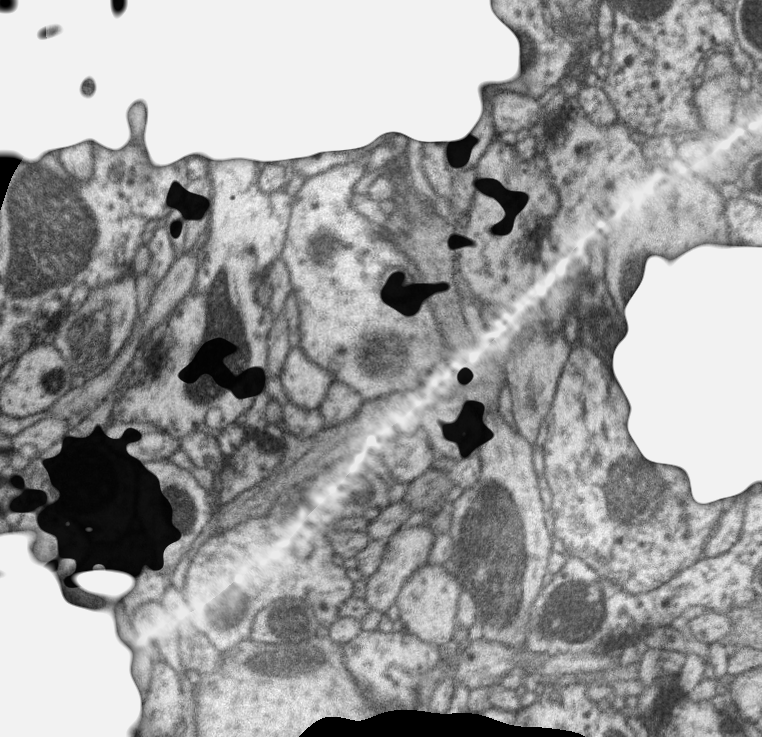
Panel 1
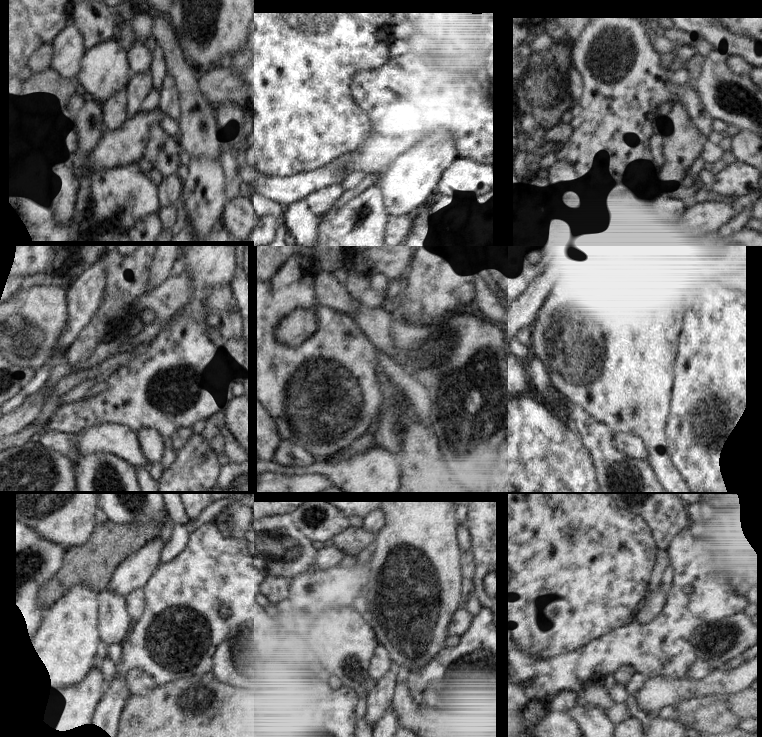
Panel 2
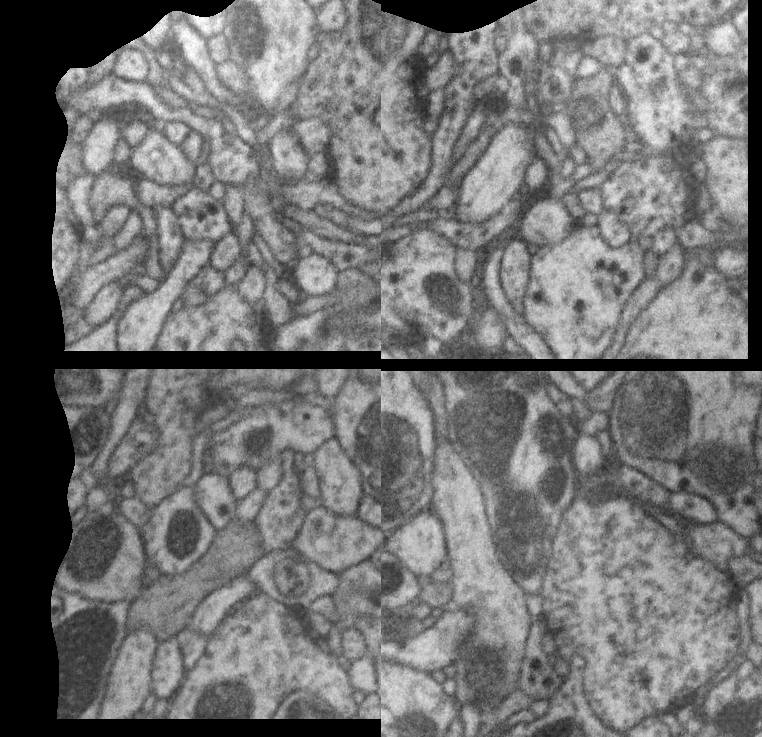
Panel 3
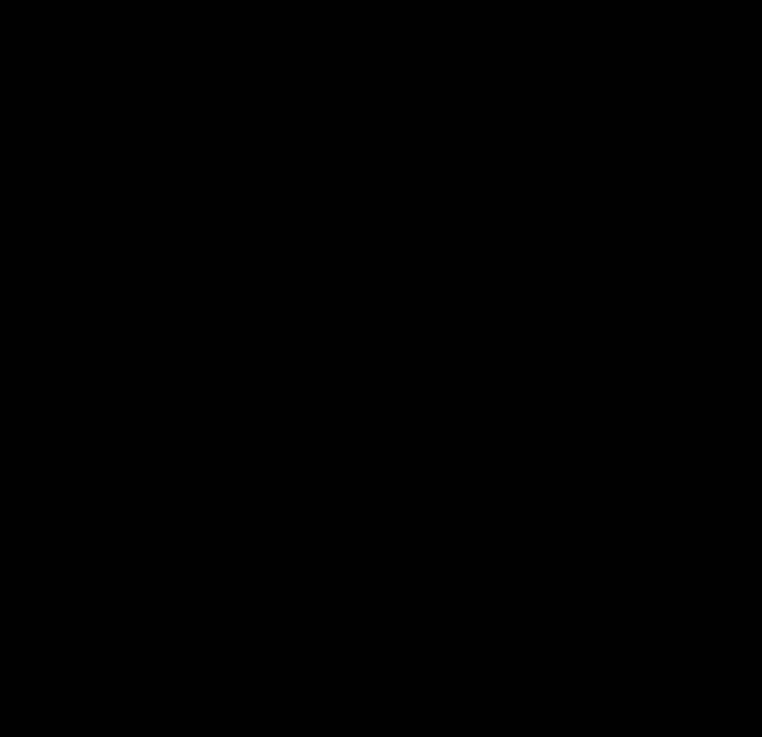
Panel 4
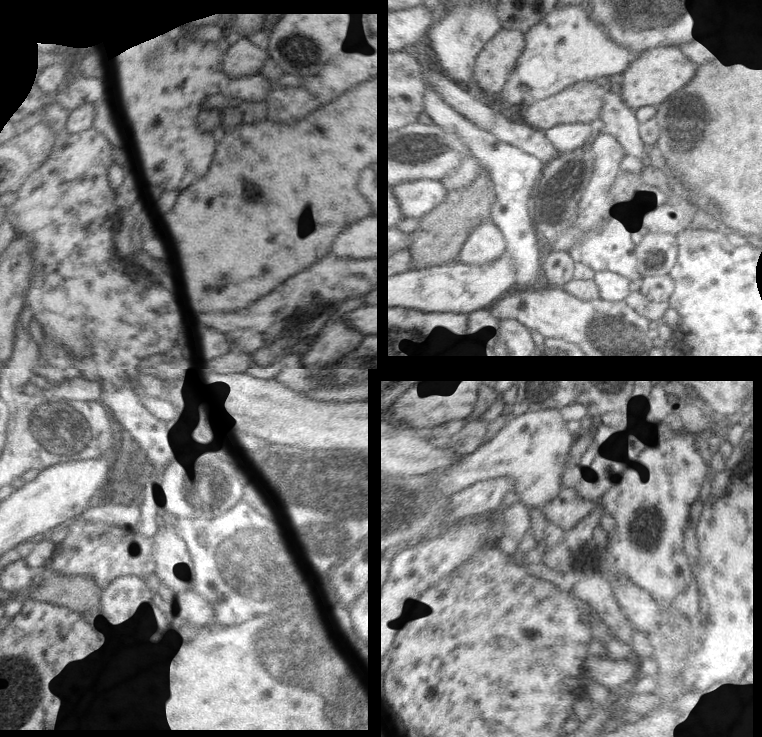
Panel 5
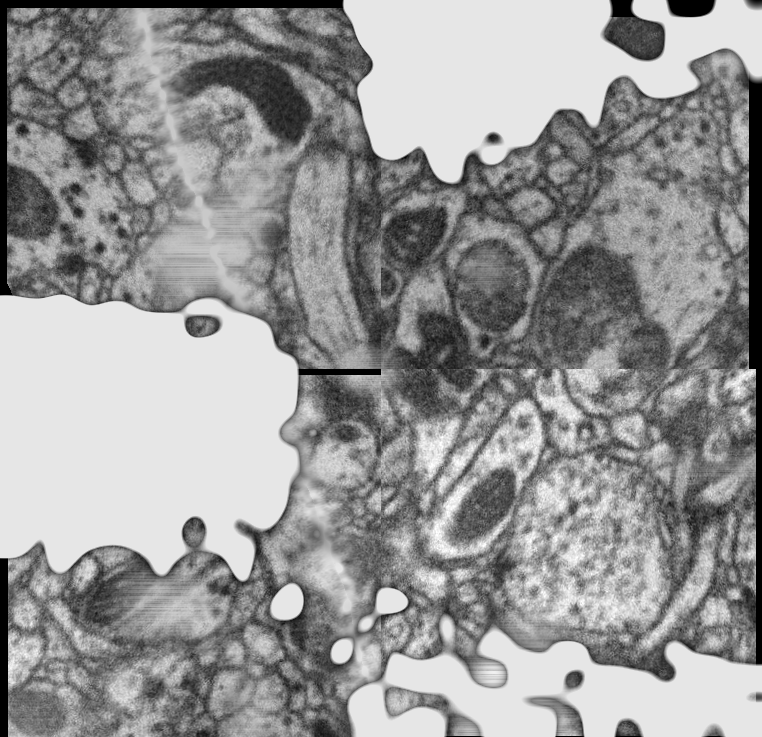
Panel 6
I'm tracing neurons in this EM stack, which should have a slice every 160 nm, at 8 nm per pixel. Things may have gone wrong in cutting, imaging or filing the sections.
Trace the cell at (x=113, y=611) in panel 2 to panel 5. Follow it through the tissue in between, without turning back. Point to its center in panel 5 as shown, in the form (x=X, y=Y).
(x=565, y=138)

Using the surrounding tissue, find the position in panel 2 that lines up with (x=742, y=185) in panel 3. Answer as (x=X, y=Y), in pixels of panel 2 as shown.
(x=685, y=145)

